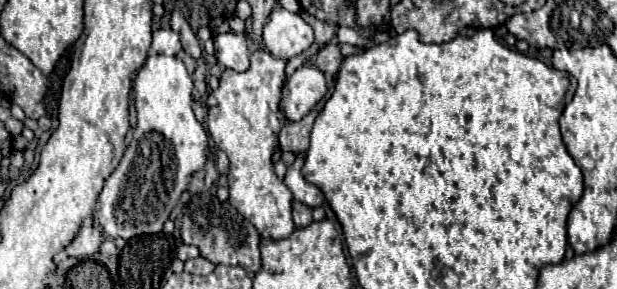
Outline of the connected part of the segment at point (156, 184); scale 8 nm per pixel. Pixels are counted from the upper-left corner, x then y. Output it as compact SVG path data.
M148 53L146 63L134 77L138 123L136 141L130 141L120 165L106 179L100 193L100 225L112 239L156 235L168 221L170 211L188 189L190 177L208 161L208 133L192 111L192 79L178 57Z

